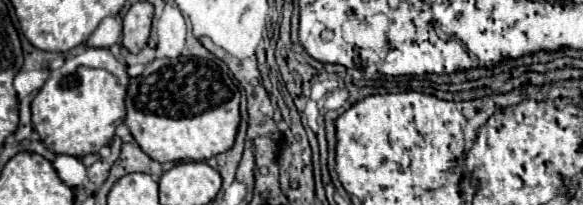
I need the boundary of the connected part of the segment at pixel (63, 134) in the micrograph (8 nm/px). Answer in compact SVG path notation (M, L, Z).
M88 47L52 71L32 101L32 123L42 143L54 153L72 157L98 153L100 147L108 145L126 115L126 87L120 85L118 79L128 79L126 65L122 65L110 49Z

